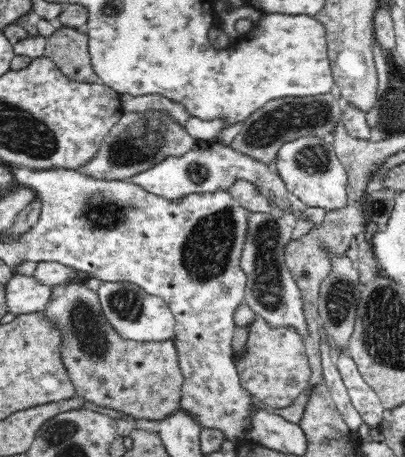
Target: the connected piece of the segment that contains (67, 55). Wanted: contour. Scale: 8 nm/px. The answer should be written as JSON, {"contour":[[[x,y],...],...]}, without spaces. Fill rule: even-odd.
{"contour":[[[62,26],[46,41],[43,56],[50,58],[71,80],[82,83],[102,83],[94,71],[88,49],[88,36],[75,28]]]}

